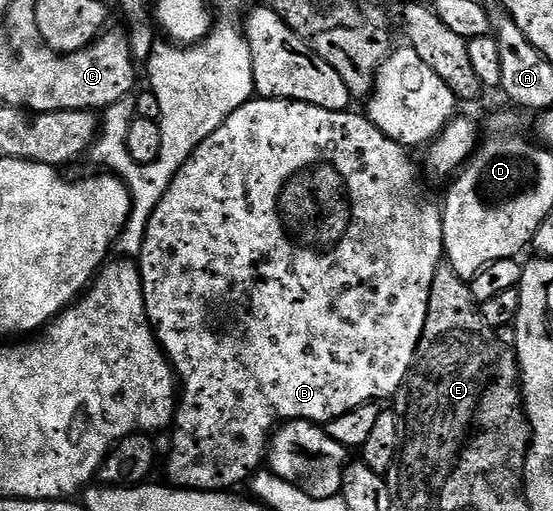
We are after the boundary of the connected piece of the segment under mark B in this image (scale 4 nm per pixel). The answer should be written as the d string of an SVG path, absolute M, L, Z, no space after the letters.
M254 97L238 110L185 161L171 180L163 200L151 212L139 269L145 311L153 325L153 335L173 365L179 379L179 401L172 423L168 481L182 490L229 492L240 482L248 483L262 469L271 445L271 435L279 423L315 422L328 424L332 418L351 412L363 404L389 398L406 385L409 370L427 320L431 280L445 258L442 207L425 195L417 183L417 170L409 159L410 151L391 140L364 113L328 110L306 102L288 102L285 98Z

